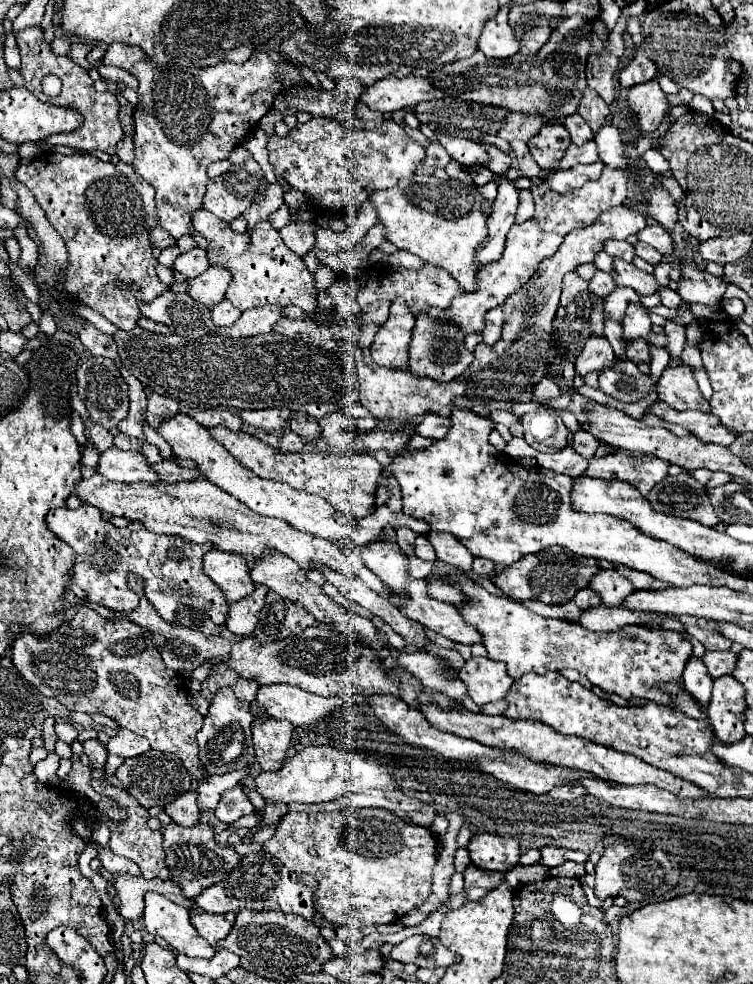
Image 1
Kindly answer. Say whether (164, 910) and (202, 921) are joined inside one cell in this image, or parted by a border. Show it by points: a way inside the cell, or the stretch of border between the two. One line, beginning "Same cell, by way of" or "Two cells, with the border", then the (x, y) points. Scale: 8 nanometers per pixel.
Two cells, with the border (192, 912), (190, 918), (191, 925), (194, 926), (194, 928), (200, 933), (200, 936), (203, 936), (213, 947), (216, 948)

